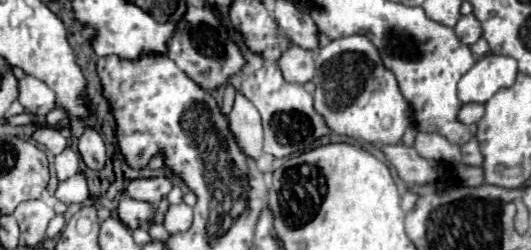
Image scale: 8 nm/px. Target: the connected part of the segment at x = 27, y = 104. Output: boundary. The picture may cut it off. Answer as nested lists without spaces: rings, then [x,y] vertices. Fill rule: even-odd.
[[[24,75],[18,81],[18,101],[34,117],[46,117],[46,113],[56,107],[54,91],[46,83],[30,75]]]

